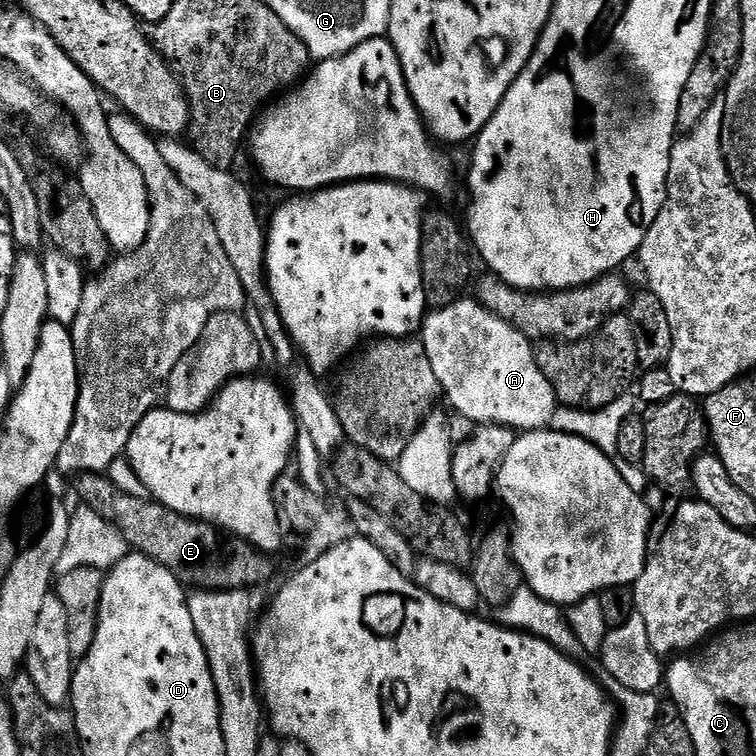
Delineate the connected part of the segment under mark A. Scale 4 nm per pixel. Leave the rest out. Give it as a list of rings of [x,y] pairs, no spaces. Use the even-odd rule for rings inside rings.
[[[468,299],[455,300],[424,317],[422,339],[426,358],[434,366],[443,399],[448,399],[458,415],[473,420],[476,426],[547,429],[558,401],[538,366],[533,341],[495,316],[479,299]]]

